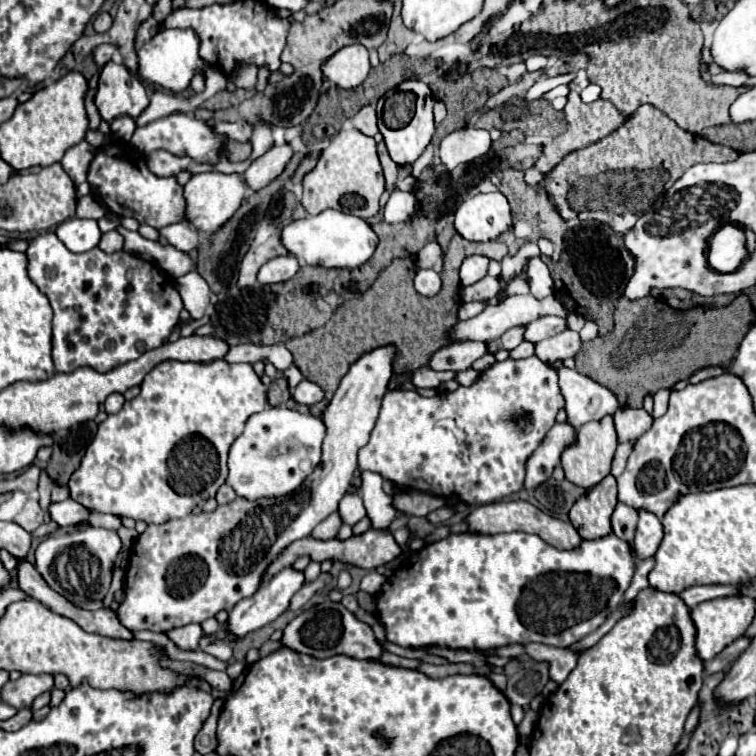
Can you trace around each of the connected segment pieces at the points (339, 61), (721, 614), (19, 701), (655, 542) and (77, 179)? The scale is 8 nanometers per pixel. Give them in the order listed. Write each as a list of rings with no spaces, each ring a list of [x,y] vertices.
[[[347,45],[339,49],[321,65],[325,77],[343,89],[353,89],[361,85],[369,73],[369,51],[363,45]]]
[[[737,595],[737,597],[719,597],[713,601],[703,601],[695,609],[691,609],[691,617],[697,627],[697,653],[703,661],[709,661],[729,643],[741,637],[745,629],[751,625],[755,617],[755,599],[749,595]]]
[[[21,675],[17,681],[7,681],[1,689],[3,701],[15,709],[29,707],[33,699],[53,689],[53,675]]]
[[[639,511],[639,523],[637,523],[637,533],[635,533],[635,541],[633,541],[635,555],[639,559],[653,557],[661,539],[663,539],[661,521],[649,511]]]
[[[81,141],[77,145],[73,145],[65,157],[61,159],[61,165],[63,169],[71,175],[73,183],[75,185],[81,185],[85,183],[85,177],[87,177],[87,169],[89,169],[89,163],[93,159],[93,147],[87,143],[87,141]]]

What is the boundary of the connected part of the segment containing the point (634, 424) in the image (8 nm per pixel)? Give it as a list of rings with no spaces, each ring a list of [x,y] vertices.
[[[623,407],[613,415],[613,423],[617,429],[617,441],[627,443],[641,437],[641,433],[645,433],[653,425],[653,415],[645,409]]]

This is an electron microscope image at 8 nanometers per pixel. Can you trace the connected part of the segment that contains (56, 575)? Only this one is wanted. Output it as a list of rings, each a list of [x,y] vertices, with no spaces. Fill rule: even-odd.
[[[89,527],[75,533],[65,535],[49,535],[45,537],[35,551],[35,567],[45,579],[45,583],[71,603],[81,601],[103,601],[109,591],[113,569],[117,565],[117,557],[123,543],[117,531]],[[75,575],[75,581],[69,579]]]

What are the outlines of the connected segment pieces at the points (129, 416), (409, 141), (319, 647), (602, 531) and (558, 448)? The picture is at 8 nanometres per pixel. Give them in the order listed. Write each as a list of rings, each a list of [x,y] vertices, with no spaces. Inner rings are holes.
[[[223,359],[209,363],[165,361],[145,375],[143,391],[135,399],[125,401],[119,413],[109,415],[99,425],[79,469],[69,479],[71,499],[85,505],[89,511],[113,513],[145,523],[165,523],[175,517],[185,517],[193,507],[203,505],[211,493],[215,497],[219,485],[225,483],[229,445],[243,433],[247,419],[263,411],[265,405],[267,387],[251,365],[233,365]],[[109,469],[121,473],[119,489],[107,483]]]
[[[405,81],[405,83],[399,85],[399,91],[409,91],[409,93],[413,93],[413,95],[417,95],[417,101],[415,101],[415,115],[413,115],[413,119],[409,121],[409,125],[405,125],[403,129],[397,129],[397,131],[385,127],[381,116],[386,101],[385,96],[388,96],[388,93],[379,99],[376,104],[376,111],[378,115],[378,128],[379,131],[383,133],[383,137],[385,137],[385,143],[387,143],[389,155],[391,155],[391,159],[393,159],[399,167],[403,167],[403,165],[411,165],[411,163],[415,163],[417,157],[423,153],[423,149],[429,145],[432,139],[435,131],[433,116],[435,97],[433,96],[433,93],[431,93],[431,89],[429,89],[425,83],[421,83],[421,81]]]
[[[329,599],[315,607],[301,611],[295,619],[291,619],[287,623],[287,627],[283,629],[281,643],[297,653],[305,653],[305,655],[311,655],[317,659],[325,659],[325,657],[333,657],[333,655],[349,655],[355,659],[377,661],[383,651],[377,645],[375,635],[369,625],[357,621],[357,617],[353,613],[349,613],[341,603],[331,603]]]
[[[607,475],[585,497],[573,503],[569,521],[583,539],[599,539],[611,533],[611,513],[617,505],[617,481]]]
[[[555,423],[525,463],[525,489],[535,489],[545,479],[549,479],[553,469],[559,465],[561,451],[573,441],[575,429],[569,423]]]

